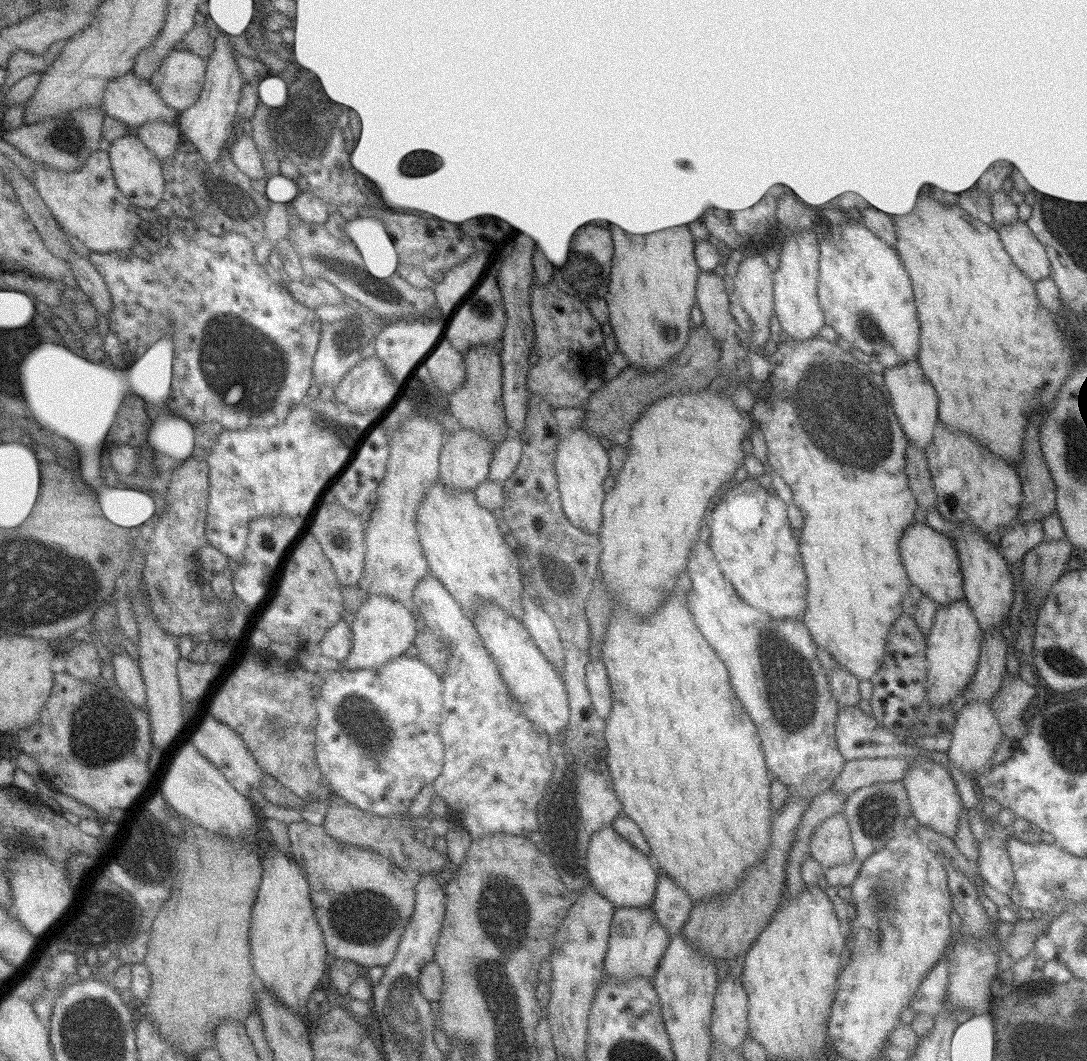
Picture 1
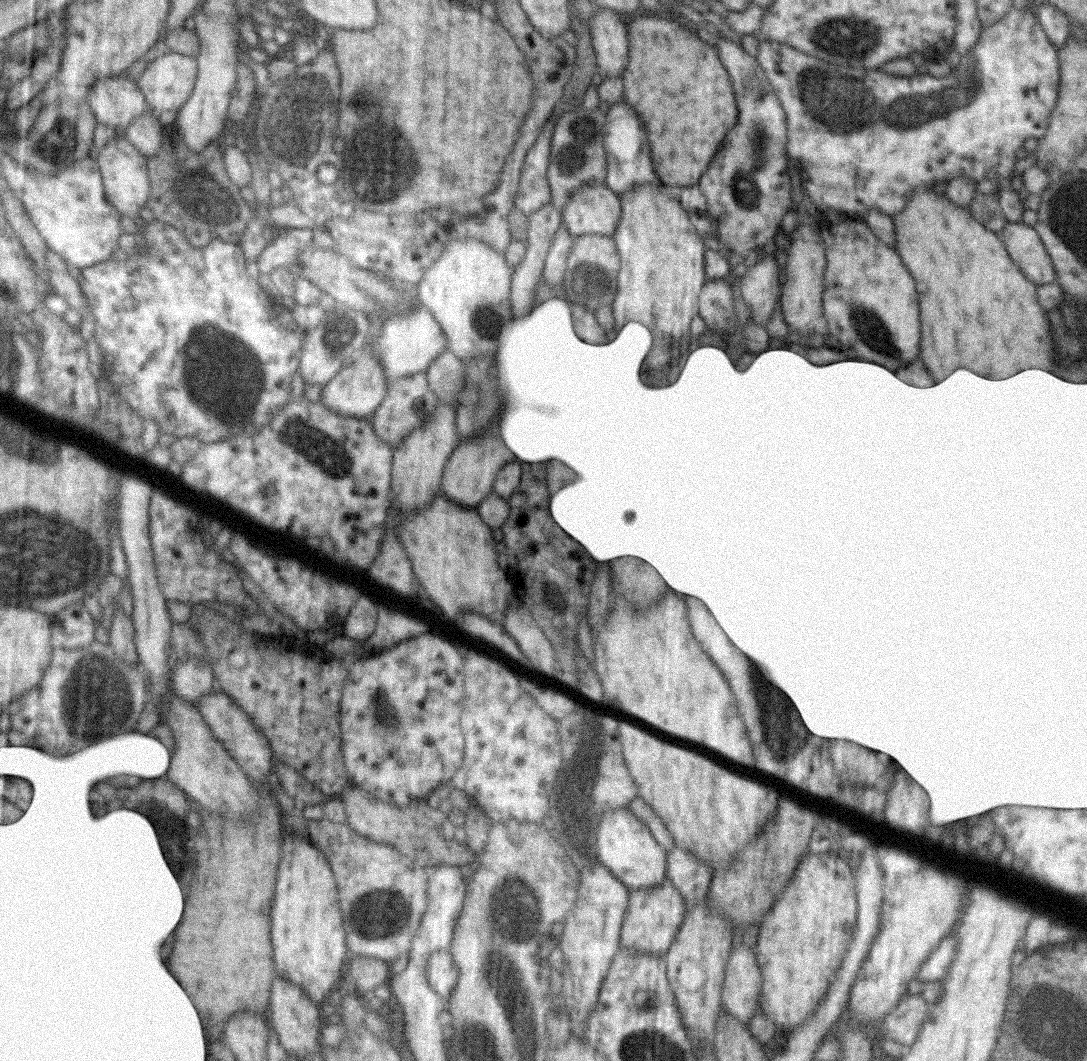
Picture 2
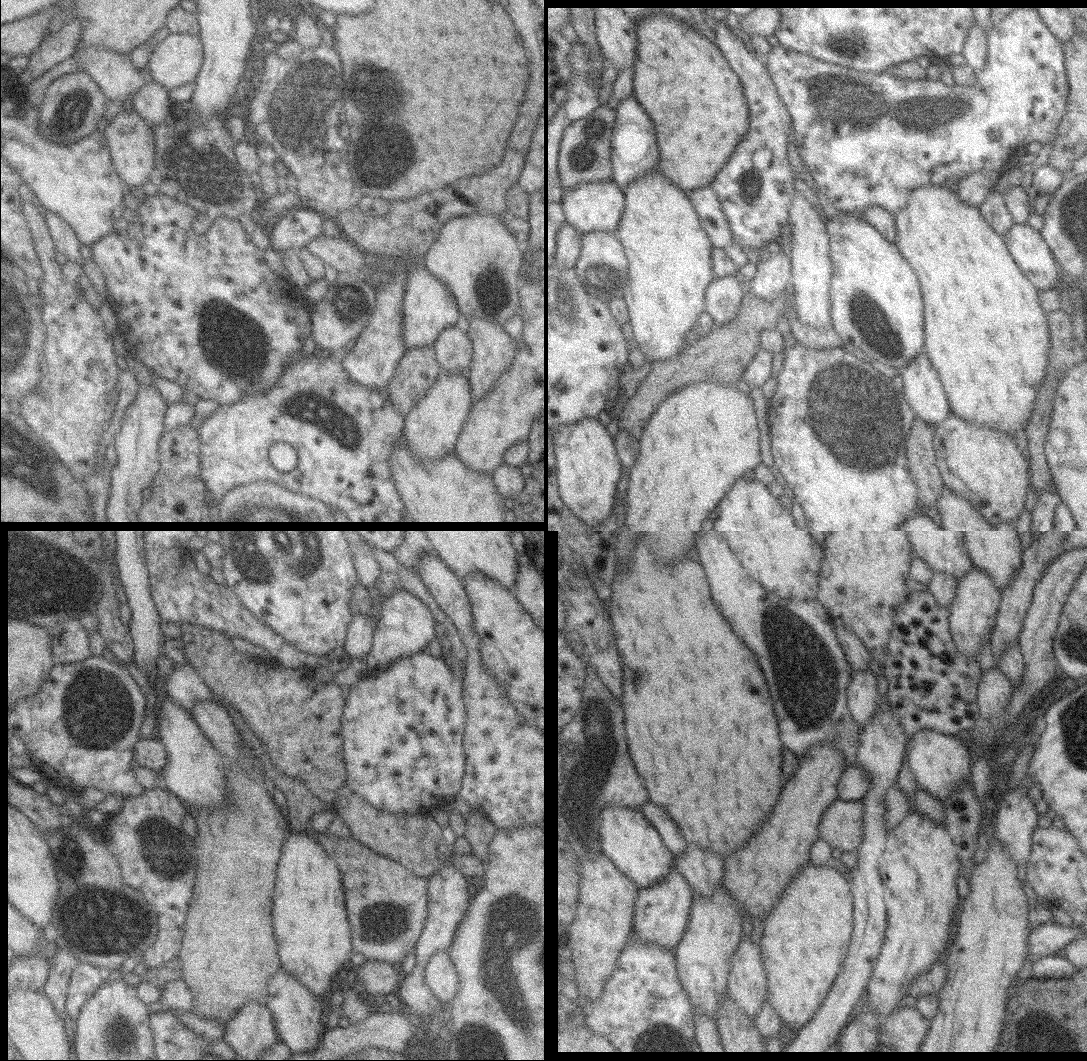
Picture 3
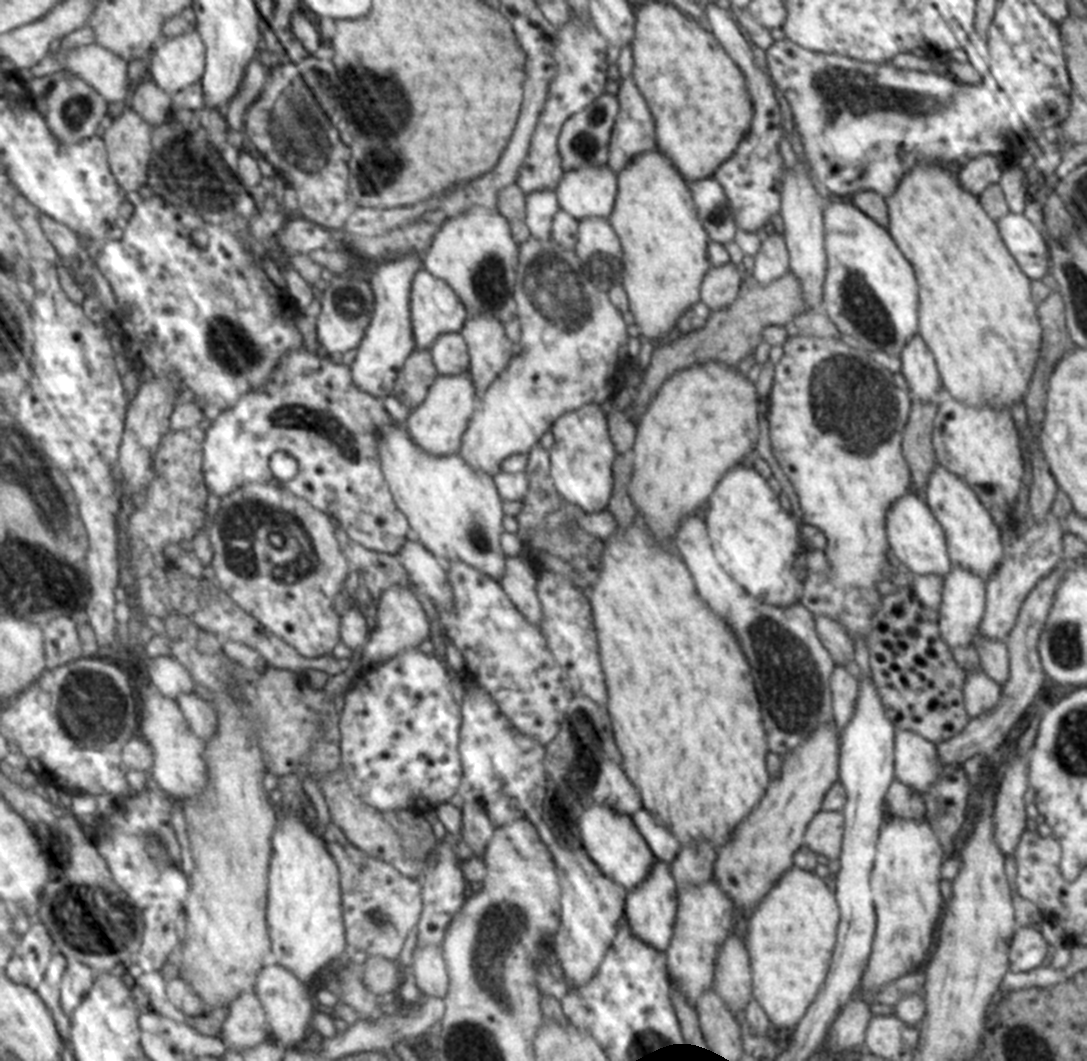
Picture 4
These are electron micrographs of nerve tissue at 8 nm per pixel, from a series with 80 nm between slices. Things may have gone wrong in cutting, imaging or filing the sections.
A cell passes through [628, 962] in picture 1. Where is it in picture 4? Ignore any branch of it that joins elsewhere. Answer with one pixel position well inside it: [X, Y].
[650, 911]

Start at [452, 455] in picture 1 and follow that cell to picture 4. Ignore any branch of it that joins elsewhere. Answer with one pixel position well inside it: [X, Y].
[574, 346]

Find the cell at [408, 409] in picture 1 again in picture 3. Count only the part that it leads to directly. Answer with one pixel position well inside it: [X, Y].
[418, 369]

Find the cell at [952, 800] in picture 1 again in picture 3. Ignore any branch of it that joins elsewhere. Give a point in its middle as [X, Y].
[939, 762]

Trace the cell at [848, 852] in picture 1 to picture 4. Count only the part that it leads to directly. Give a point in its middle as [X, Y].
[825, 835]

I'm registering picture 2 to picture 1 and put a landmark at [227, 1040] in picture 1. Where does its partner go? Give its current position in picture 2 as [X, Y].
[243, 1043]

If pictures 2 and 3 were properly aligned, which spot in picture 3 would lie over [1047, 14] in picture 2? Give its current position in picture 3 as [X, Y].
[1052, 20]

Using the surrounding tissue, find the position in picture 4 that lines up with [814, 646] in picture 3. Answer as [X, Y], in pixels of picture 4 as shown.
[800, 656]

